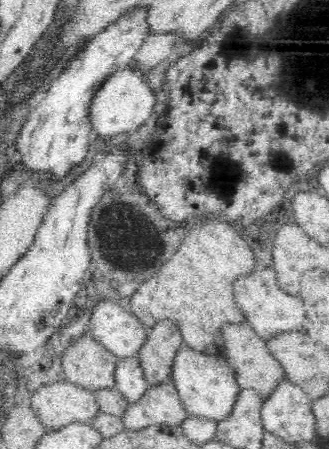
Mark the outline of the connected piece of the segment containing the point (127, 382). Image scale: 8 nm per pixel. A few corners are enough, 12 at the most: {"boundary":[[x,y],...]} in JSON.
{"boundary":[[137,356],[120,357],[114,386],[129,403],[149,382]]}

